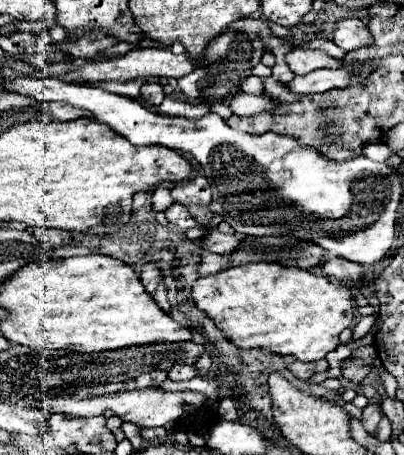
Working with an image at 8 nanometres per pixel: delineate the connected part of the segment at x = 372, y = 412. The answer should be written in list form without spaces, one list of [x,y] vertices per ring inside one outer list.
[[[367,405],[367,407],[363,409],[363,419],[361,419],[361,423],[363,423],[363,427],[365,427],[367,433],[375,435],[377,423],[379,423],[379,405]]]

